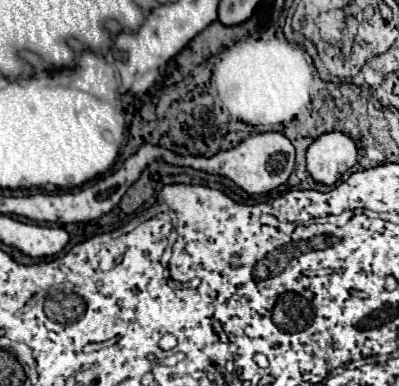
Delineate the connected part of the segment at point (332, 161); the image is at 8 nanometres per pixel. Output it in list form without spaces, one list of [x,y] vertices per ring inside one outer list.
[[[343,131],[319,135],[307,149],[309,175],[325,185],[333,185],[357,163],[357,145]]]

